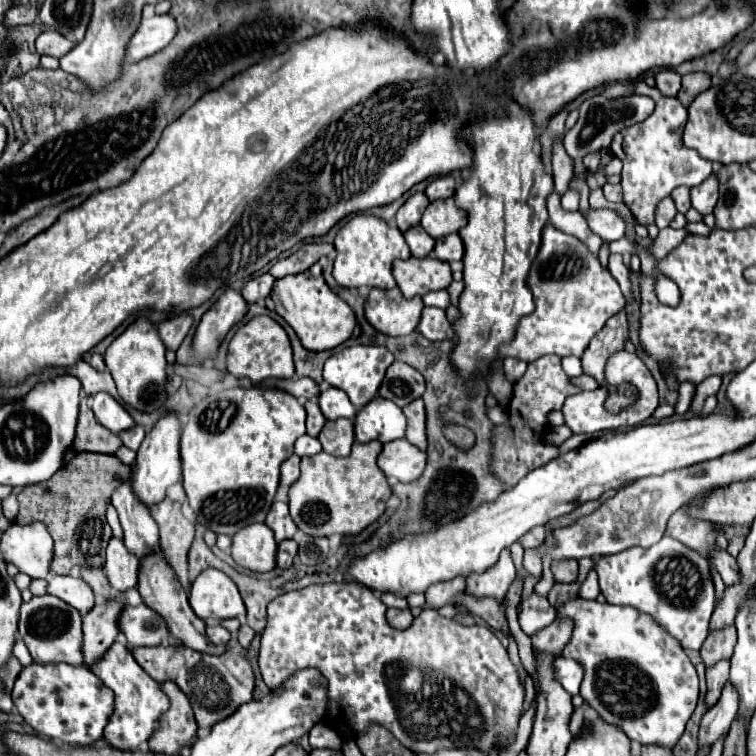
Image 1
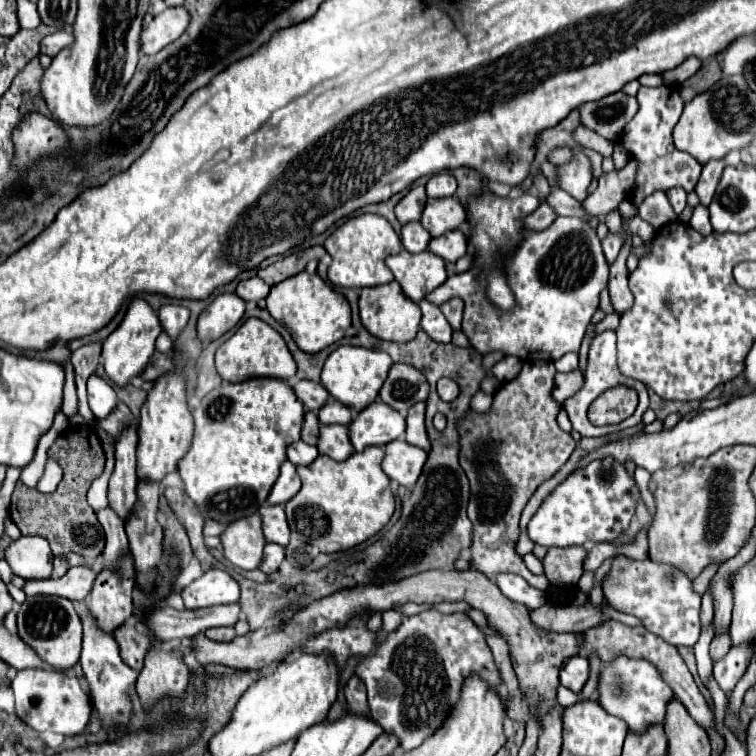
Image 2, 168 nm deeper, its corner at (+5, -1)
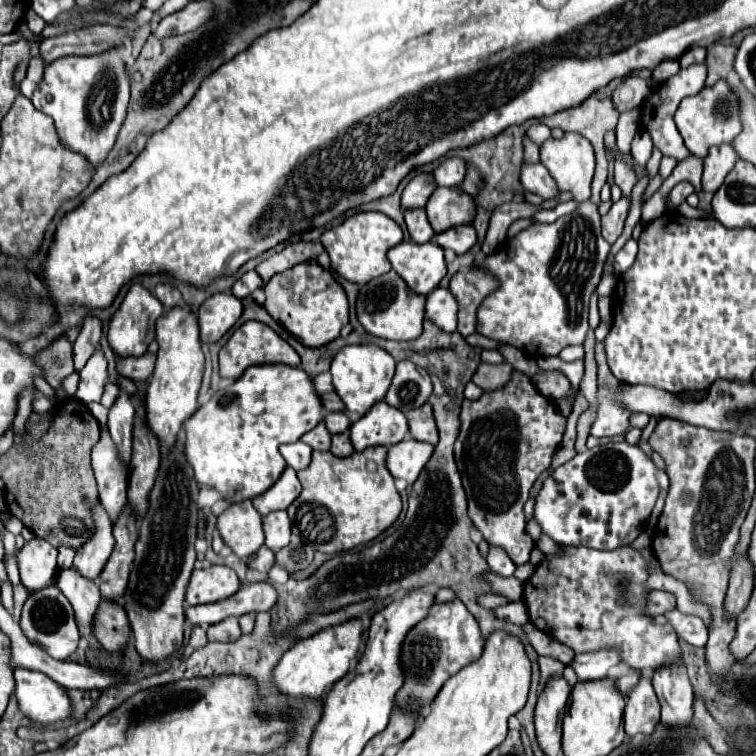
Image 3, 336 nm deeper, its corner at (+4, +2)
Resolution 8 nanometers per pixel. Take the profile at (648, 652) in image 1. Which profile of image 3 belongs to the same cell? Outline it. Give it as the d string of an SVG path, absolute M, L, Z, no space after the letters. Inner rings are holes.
M629 670L629 672L623 674L621 678L617 678L615 686L617 686L617 690L619 690L623 696L627 696L627 694L639 684L639 680L641 680L641 672L637 672L637 670Z

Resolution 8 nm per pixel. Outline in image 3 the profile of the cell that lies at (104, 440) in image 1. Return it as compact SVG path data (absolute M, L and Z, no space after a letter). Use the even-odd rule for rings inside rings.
M61 336L49 348L39 352L35 358L37 358L37 364L45 368L45 380L55 388L57 400L63 402L67 398L67 392L63 390L61 384L69 374L73 374L73 354L71 354L69 340Z

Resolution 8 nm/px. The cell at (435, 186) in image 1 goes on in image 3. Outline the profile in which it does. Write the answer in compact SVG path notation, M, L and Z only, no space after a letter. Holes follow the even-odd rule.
M447 158L445 162L441 162L433 170L433 176L435 176L437 186L453 188L453 186L459 186L465 180L465 172L467 172L467 168L465 168L463 160L459 160L459 158Z

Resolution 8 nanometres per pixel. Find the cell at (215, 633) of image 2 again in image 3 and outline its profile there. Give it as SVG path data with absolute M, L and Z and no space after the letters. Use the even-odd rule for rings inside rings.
M229 618L207 628L209 642L233 642L239 636L241 636L241 628L239 628L237 618Z

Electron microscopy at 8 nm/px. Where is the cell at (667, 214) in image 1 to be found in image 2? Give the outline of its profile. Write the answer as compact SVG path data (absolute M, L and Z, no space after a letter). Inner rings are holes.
M654 191L652 195L648 195L642 201L642 205L638 207L638 215L644 221L648 221L654 229L658 229L658 227L666 225L668 221L676 219L676 215L674 215L674 211L672 211L672 207L670 207L664 191Z

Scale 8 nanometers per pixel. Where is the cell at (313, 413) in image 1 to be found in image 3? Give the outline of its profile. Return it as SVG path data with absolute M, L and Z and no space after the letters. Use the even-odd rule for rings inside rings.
M319 422L313 430L309 430L305 436L301 436L305 444L309 444L313 450L329 450L331 446L331 434L325 428L325 422Z

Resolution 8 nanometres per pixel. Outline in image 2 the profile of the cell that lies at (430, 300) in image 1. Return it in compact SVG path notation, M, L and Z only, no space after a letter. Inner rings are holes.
M558 217L544 231L524 229L520 243L516 245L514 251L502 257L502 263L506 265L504 275L516 299L516 305L510 311L502 311L494 303L490 303L490 299L486 297L486 277L480 267L472 267L464 273L448 277L446 283L440 285L440 289L432 291L426 299L436 305L442 305L450 297L464 299L465 310L461 330L470 339L472 347L482 355L490 351L502 351L522 361L530 361L532 357L540 359L540 355L542 359L556 361L568 351L578 351L584 339L586 327L590 323L590 317L598 309L598 295L608 285L608 265L606 265L596 229L586 219L576 219L576 217Z

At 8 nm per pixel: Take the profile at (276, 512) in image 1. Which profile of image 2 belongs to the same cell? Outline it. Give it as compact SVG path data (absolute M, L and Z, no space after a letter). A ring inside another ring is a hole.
M264 505L260 507L262 515L262 533L266 543L276 543L286 547L290 541L290 527L286 523L282 505Z

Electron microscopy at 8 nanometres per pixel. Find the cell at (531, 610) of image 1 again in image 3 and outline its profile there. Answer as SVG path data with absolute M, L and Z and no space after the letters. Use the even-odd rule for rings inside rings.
M489 548L489 554L487 554L487 564L489 564L489 570L499 574L499 576L513 576L515 574L515 564L509 560L509 556L505 556L505 552L501 552L499 548Z

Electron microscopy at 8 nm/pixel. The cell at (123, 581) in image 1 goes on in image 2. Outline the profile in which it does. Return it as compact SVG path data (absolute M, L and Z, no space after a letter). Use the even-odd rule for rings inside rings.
M112 507L96 511L96 517L106 531L106 547L102 553L104 567L116 567L118 559L124 555L124 551L128 551L124 523L120 523L120 517L116 515L116 511L112 511Z

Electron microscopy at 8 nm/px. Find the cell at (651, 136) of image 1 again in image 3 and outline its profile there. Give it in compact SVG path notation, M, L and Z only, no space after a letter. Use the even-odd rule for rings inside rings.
M693 64L689 68L679 70L675 76L671 76L669 80L665 80L657 88L653 88L651 94L645 98L645 102L641 104L641 126L649 132L649 136L653 140L653 146L663 156L675 158L677 162L683 162L683 160L687 160L691 156L691 152L685 148L683 138L681 138L681 134L679 134L679 130L677 130L675 122L673 122L673 116L675 116L675 110L679 108L679 102L685 96L699 94L703 84L705 84L705 64Z

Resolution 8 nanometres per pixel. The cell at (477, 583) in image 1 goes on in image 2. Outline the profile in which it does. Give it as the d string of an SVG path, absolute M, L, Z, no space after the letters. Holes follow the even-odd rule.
M532 361L524 363L518 377L512 381L506 381L496 393L492 407L488 413L476 413L468 409L464 419L458 421L458 433L460 433L460 467L464 469L468 481L470 481L470 503L468 503L468 519L474 525L474 539L472 539L472 567L482 571L486 577L494 579L498 573L504 571L524 571L524 579L544 591L548 587L546 577L532 575L522 557L516 553L516 541L518 541L518 523L520 513L526 507L528 499L534 495L536 487L550 479L572 455L576 443L570 437L570 433L564 433L558 423L556 415L560 411L560 403L552 399L552 387L554 387L554 365L550 361Z

